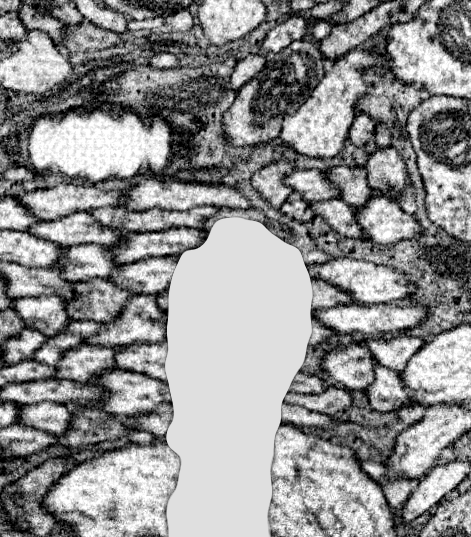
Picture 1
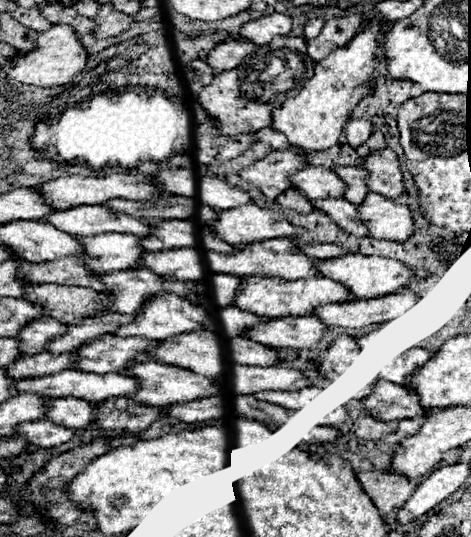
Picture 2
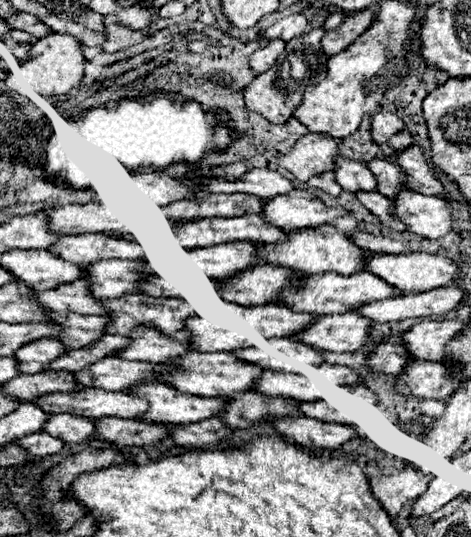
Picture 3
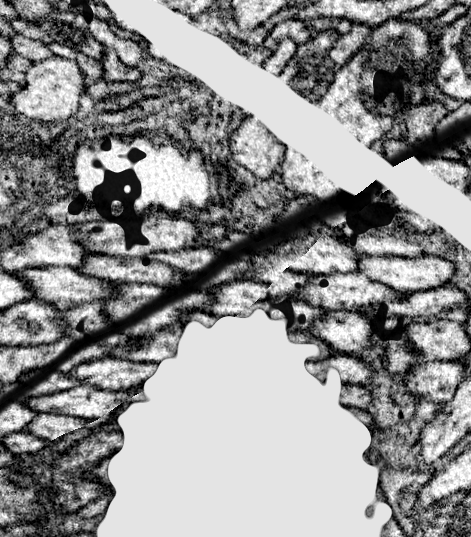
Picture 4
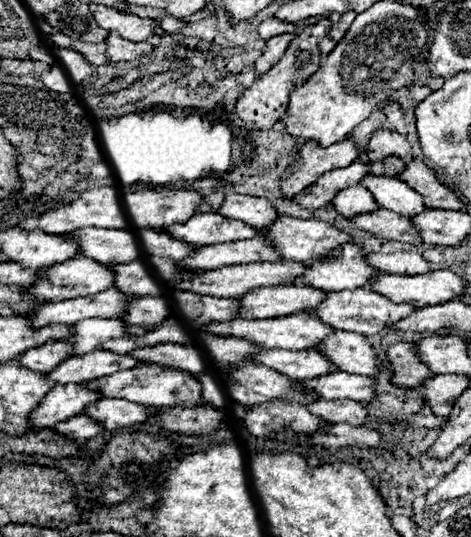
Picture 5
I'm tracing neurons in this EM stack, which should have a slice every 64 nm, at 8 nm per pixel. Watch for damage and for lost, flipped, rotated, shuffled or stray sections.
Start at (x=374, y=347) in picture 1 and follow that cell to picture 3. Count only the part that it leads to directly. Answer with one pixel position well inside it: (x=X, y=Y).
(x=427, y=340)

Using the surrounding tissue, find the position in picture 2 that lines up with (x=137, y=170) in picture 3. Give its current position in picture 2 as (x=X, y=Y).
(x=131, y=168)

